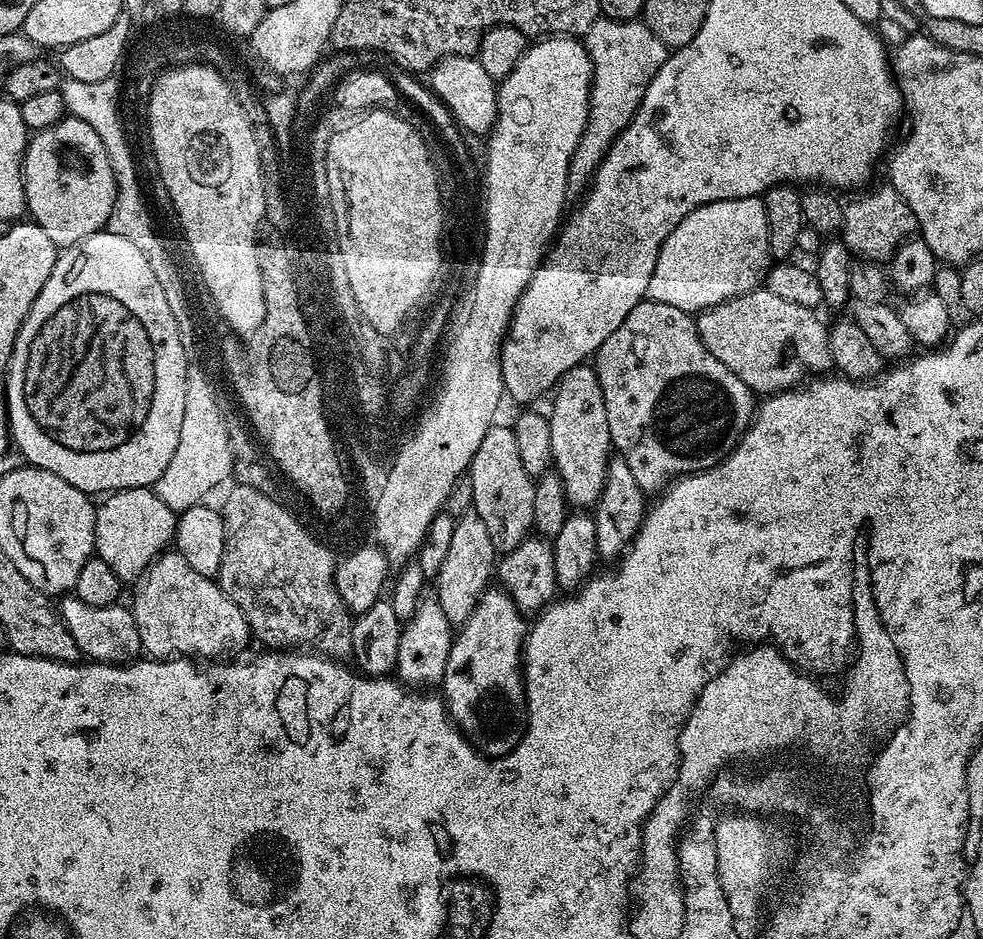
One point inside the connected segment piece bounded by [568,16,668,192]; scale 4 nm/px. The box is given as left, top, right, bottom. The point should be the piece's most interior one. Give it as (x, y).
(625, 55)

